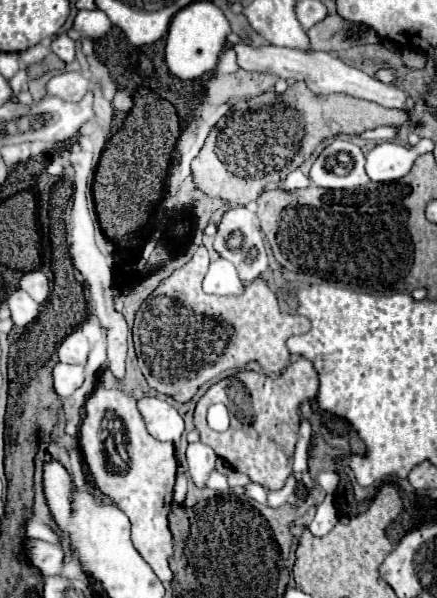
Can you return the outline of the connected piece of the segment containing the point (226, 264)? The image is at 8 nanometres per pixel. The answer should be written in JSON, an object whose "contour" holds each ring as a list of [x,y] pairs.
{"contour":[[[213,259],[209,263],[209,271],[203,279],[203,291],[211,295],[241,295],[243,283],[237,277],[235,265],[227,259]]]}

